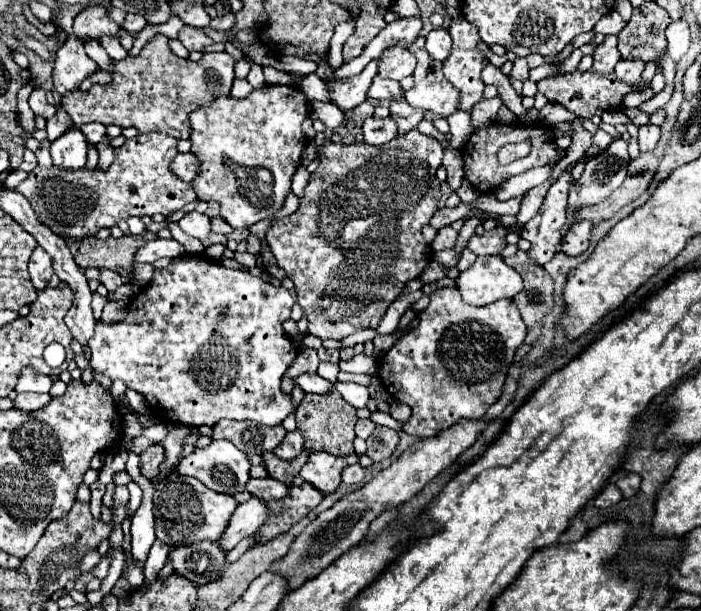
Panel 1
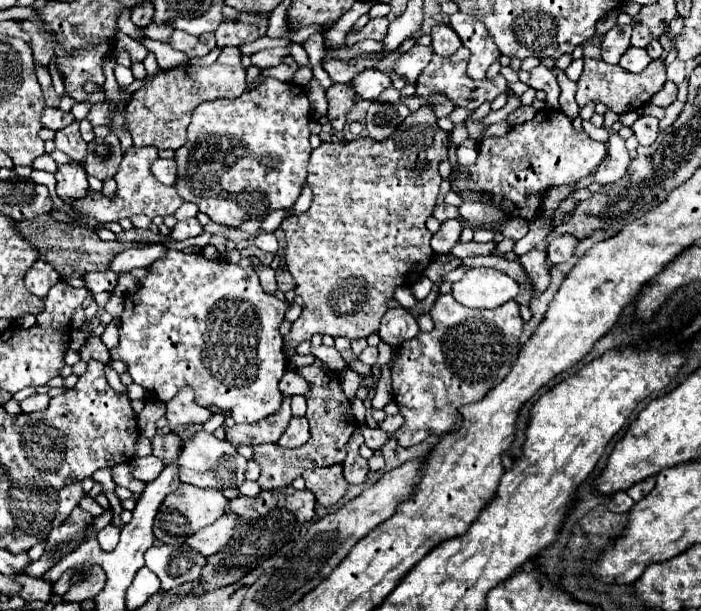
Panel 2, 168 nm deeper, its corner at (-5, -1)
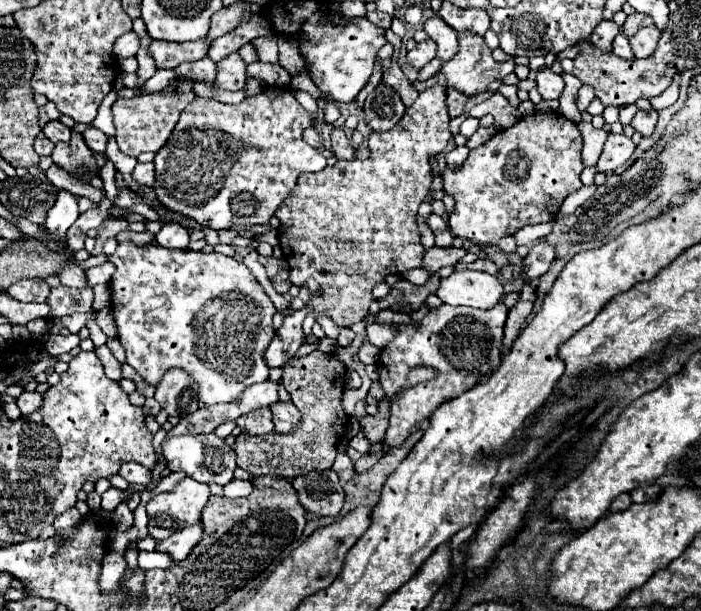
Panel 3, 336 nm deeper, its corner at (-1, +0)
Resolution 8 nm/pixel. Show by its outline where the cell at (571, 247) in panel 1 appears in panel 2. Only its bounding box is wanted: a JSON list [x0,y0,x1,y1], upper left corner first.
[547,235,579,265]

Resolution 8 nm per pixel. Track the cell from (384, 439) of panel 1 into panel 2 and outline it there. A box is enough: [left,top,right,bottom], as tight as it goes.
[361,423,389,451]

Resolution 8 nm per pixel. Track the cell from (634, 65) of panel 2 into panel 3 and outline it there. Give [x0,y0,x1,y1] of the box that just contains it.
[613,34,635,60]

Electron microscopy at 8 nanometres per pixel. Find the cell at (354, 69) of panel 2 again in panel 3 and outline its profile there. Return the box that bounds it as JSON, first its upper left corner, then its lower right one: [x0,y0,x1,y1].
[253,36,279,62]

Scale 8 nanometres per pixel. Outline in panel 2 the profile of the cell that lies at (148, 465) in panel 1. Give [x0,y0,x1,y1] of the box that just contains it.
[131,455,163,483]

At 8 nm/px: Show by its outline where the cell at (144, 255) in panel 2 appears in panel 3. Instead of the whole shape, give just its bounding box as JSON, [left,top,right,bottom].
[87,262,115,286]

